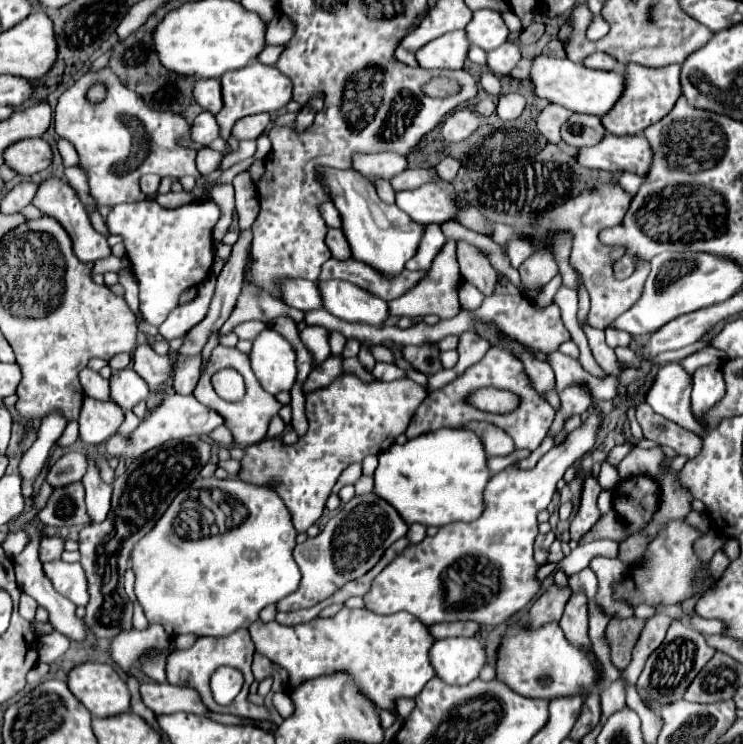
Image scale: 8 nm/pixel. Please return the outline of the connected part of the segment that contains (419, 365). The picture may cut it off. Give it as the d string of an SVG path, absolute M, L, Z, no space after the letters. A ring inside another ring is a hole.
M401 345L401 353L407 361L413 363L413 367L421 373L425 373L427 377L431 377L435 371L441 371L441 363L439 363L439 351L433 349L431 345L421 345L421 347L413 347L413 345Z

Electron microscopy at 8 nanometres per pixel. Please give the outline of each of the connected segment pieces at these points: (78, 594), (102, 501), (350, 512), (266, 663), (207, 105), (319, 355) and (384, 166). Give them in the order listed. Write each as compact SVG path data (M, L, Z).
M61 559L43 563L43 571L47 579L51 579L57 593L69 597L75 605L87 605L87 579L83 575L81 563L65 563Z
M87 457L87 473L81 479L83 487L85 487L85 503L87 503L87 511L91 515L91 519L95 523L101 523L107 513L109 513L109 505L111 505L111 485L103 483L99 477L99 467L95 463L95 459Z
M373 493L353 497L329 519L329 523L317 537L295 545L293 557L303 573L303 579L295 593L277 601L277 611L297 611L313 607L331 597L345 583L363 577L379 563L385 549L391 547L399 537L403 537L407 529L407 523L403 523L399 513L387 501L375 497Z
M255 653L255 657L253 657L253 675L255 675L255 681L263 681L271 673L273 673L271 661L267 657L263 657L261 653Z
M201 79L201 81L195 81L193 85L193 97L195 101L209 113L219 113L221 107L223 107L223 101L221 101L221 87L219 87L219 81L217 79Z
M307 325L303 331L301 331L301 341L307 345L307 349L313 353L313 361L315 365L323 363L329 355L331 355L331 349L329 349L329 339L327 339L327 329L323 327L317 327L317 325Z
M383 151L383 153L353 153L351 165L361 171L369 179L391 179L393 175L401 173L407 167L405 157L393 155L393 151Z

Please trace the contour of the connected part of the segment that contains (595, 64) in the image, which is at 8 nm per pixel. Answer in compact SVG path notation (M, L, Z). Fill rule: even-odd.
M593 53L591 57L587 57L587 59L583 61L583 65L585 65L585 67L591 67L591 69L607 69L607 71L611 71L611 69L617 69L619 63L617 63L615 57L607 59L605 53Z

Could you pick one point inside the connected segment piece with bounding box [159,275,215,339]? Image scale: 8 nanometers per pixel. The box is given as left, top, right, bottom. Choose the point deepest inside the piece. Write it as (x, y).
(181, 320)

